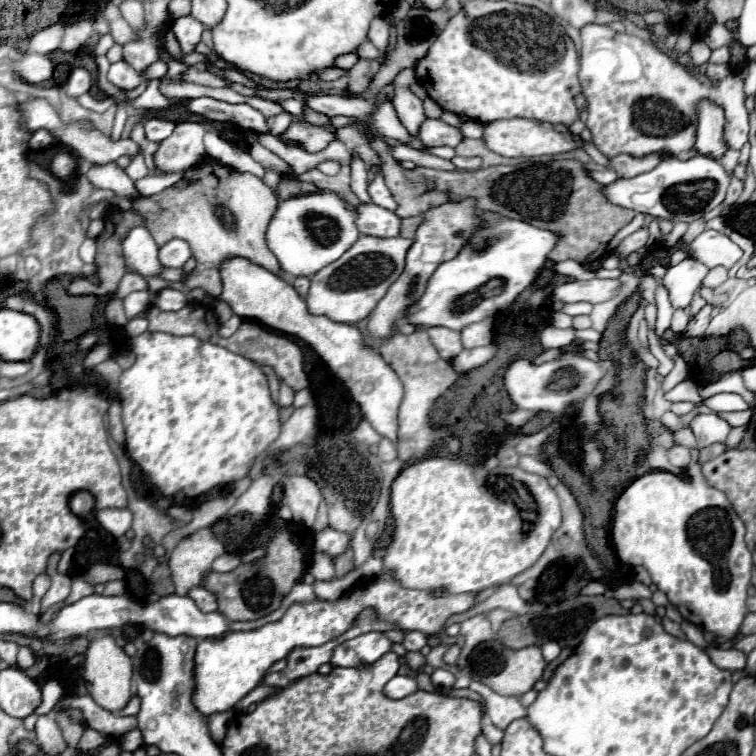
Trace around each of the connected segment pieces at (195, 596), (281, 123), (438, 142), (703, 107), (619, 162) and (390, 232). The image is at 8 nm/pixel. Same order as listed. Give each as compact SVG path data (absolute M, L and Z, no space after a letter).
M197 586L197 588L191 588L189 594L187 594L191 600L195 600L197 608L201 612L215 612L217 610L217 600L213 596L213 592L205 590L203 586Z
M279 114L279 116L273 116L273 118L269 118L267 120L267 126L269 126L269 134L271 136L281 136L287 128L289 128L289 124L293 122L293 116L291 114Z
M427 118L419 128L419 140L429 148L431 146L451 146L451 148L455 148L463 140L463 134L455 126L449 126L441 120L429 120Z
M701 100L697 104L697 132L693 150L701 156L721 160L729 146L725 144L725 112L713 100Z
M617 154L609 160L611 160L611 168L617 172L619 178L629 178L629 176L653 170L663 160L663 154L647 154L641 158L633 158L629 154Z
M361 204L357 208L357 228L365 236L377 236L377 238L393 238L399 236L401 218L385 210L377 204Z

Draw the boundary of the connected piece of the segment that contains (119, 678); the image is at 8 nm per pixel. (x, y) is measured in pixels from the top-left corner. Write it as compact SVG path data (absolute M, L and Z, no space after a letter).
M101 636L101 638L91 640L91 646L85 652L85 672L79 676L82 676L89 696L101 708L105 708L109 712L121 712L129 704L129 700L133 696L131 674L133 674L131 658L115 644L115 640L111 636Z

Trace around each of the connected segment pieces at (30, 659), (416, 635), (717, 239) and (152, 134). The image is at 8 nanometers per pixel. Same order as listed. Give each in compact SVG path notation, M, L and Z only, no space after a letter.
M21 646L21 648L19 648L17 664L19 664L21 670L27 670L27 668L31 668L31 666L35 664L35 656L33 656L33 652L31 652L29 646Z
M407 632L407 634L405 634L405 640L403 640L405 650L419 652L425 644L427 644L427 638L425 638L421 632Z
M705 230L687 246L687 254L703 262L707 268L725 266L731 270L741 260L743 250L729 236L717 230Z
M151 118L151 120L145 122L145 134L147 134L149 140L161 142L161 140L165 140L165 138L169 138L173 134L175 126L177 126L175 122L161 120L161 118Z

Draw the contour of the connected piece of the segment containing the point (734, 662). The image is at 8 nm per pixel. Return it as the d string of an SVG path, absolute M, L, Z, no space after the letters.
M711 646L711 648L707 648L707 654L709 654L709 658L713 660L715 666L719 666L721 670L729 670L729 672L743 670L745 662L747 662L747 656L741 650L735 650L735 648L723 650L723 648Z

